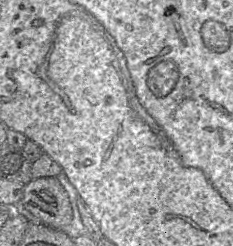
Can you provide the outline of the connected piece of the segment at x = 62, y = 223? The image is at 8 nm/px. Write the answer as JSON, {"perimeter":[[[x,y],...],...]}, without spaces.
{"perimeter":[[[57,177],[32,179],[24,187],[23,208],[46,226],[61,230],[73,221],[68,193]]]}

